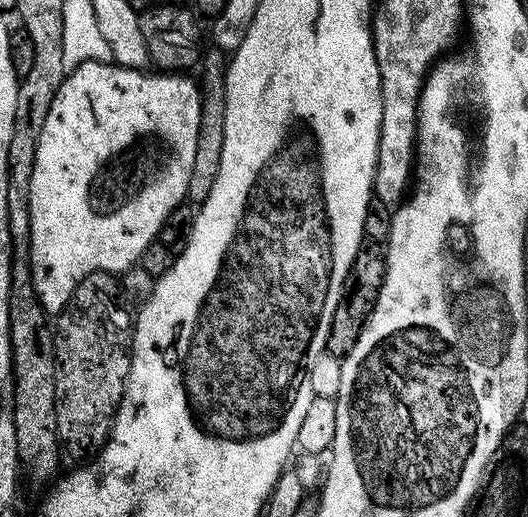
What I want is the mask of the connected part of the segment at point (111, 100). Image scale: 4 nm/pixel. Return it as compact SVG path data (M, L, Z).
M93 60L84 62L67 75L56 98L52 98L52 110L44 121L44 130L36 146L36 166L32 166L30 187L30 269L32 286L36 286L36 298L47 314L57 314L66 308L76 286L88 274L108 272L121 274L141 261L146 247L158 239L158 231L164 226L168 214L187 199L188 178L192 178L192 162L196 159L196 140L200 138L200 114L202 113L202 90L197 79L190 74L163 74L161 71L141 68L124 68L113 62L101 64Z

